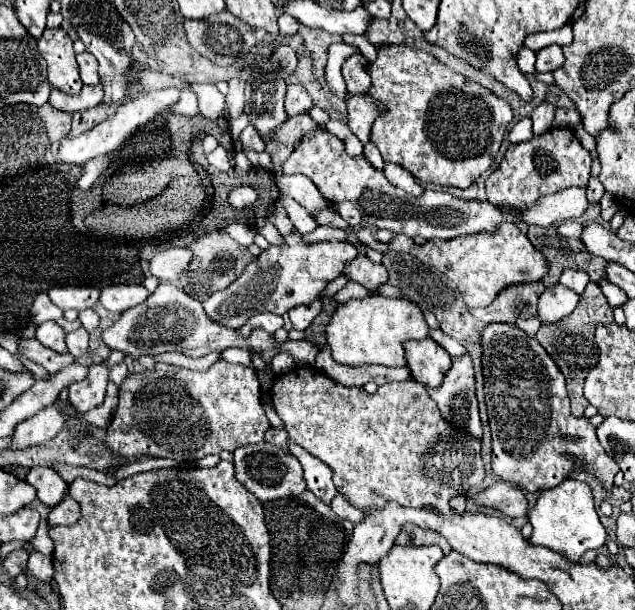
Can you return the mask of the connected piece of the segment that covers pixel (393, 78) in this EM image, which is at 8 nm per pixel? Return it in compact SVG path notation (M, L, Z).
M395 44L381 46L377 50L377 60L367 66L367 72L371 74L369 94L387 108L387 112L377 118L371 128L371 142L375 142L385 162L403 166L421 182L457 188L471 186L493 164L505 136L505 128L513 118L513 110L503 98L497 98L483 86L451 72L431 54Z

